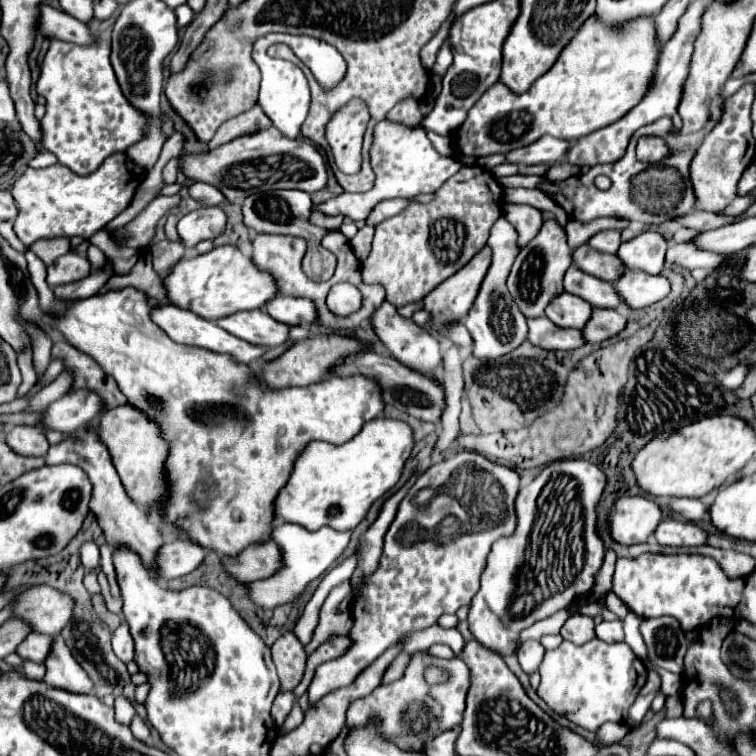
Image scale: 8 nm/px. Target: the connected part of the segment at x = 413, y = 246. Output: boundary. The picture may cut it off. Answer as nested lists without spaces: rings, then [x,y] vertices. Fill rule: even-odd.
[[[478,165],[462,167],[454,177],[450,177],[438,191],[436,199],[430,205],[410,205],[406,211],[402,211],[396,217],[390,217],[376,225],[376,235],[372,241],[372,251],[368,259],[361,263],[361,276],[364,283],[379,283],[384,287],[385,300],[396,308],[422,300],[436,285],[440,285],[446,277],[454,275],[458,269],[462,269],[488,241],[490,227],[494,221],[502,215],[502,187],[498,179],[494,179],[488,171],[484,171]],[[450,219],[450,223],[444,223],[442,233],[434,233],[440,225],[440,221]]]

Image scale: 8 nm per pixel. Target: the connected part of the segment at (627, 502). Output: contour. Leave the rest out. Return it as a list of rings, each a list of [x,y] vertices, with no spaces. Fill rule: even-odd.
[[[620,497],[610,507],[608,531],[620,545],[644,543],[660,523],[660,507],[646,497]]]

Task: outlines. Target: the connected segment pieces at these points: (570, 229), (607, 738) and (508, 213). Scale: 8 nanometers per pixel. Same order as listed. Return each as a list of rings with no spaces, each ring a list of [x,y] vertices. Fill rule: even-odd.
[[[594,219],[594,221],[588,221],[588,223],[582,223],[582,221],[568,221],[566,225],[566,233],[568,233],[568,245],[572,249],[584,245],[594,233],[598,231],[604,231],[604,229],[624,229],[628,227],[628,221],[622,221],[622,219]]]
[[[604,723],[600,729],[598,729],[598,737],[600,737],[600,743],[616,743],[620,737],[626,735],[630,727],[626,727],[624,723]]]
[[[508,203],[504,207],[504,217],[516,227],[518,231],[518,245],[524,247],[526,243],[530,243],[536,233],[540,231],[544,219],[542,213],[532,207],[532,205],[516,205],[516,203]]]

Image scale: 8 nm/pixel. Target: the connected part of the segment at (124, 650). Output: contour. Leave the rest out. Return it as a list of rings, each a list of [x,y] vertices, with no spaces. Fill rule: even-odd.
[[[122,623],[114,635],[112,635],[112,649],[116,653],[116,657],[124,663],[130,663],[134,659],[134,641],[130,637],[130,631],[128,631],[128,625]]]

